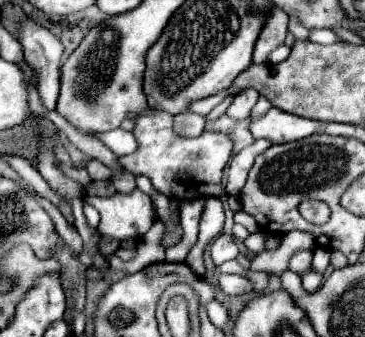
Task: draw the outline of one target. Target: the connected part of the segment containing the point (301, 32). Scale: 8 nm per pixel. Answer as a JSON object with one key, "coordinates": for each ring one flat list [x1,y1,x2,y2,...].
{"coordinates":[[289,17,288,30,293,34,295,39,308,40,309,31,305,28,296,17]]}

